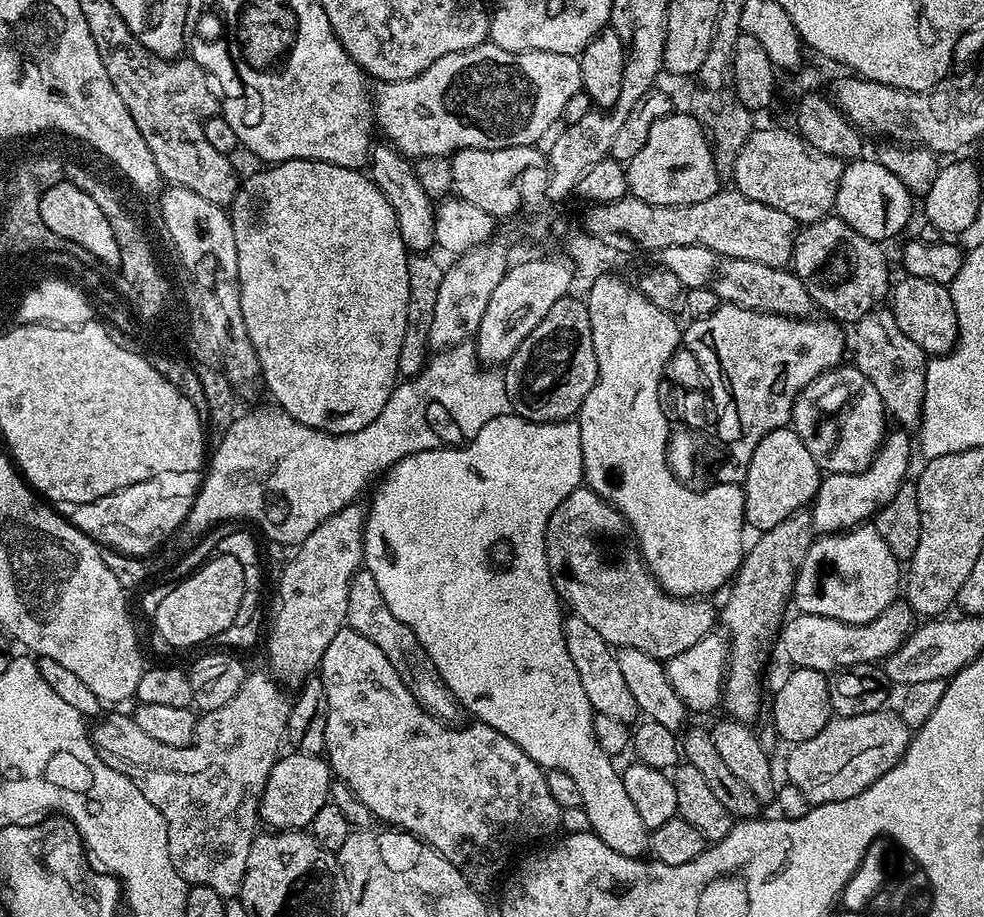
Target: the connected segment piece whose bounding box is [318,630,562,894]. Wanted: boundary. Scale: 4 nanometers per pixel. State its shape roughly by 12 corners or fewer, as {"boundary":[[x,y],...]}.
{"boundary":[[334,634],[331,771],[476,892],[561,827],[546,772]]}

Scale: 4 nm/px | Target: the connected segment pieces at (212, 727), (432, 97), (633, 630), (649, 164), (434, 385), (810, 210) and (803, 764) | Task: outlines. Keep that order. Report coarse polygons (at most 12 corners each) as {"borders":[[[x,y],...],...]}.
{"borders":[[[249,671],[182,748],[112,710],[90,732],[160,776],[174,870],[239,897],[289,701]],[[485,42],[379,85],[405,158],[535,145],[576,56]],[[587,486],[544,531],[552,584],[609,646],[658,661],[713,631]],[[687,111],[662,117],[627,161],[642,202],[721,191],[713,145]],[[471,343],[437,351],[411,381],[466,438],[512,412],[503,375]],[[757,127],[735,191],[807,226],[835,209],[843,160]],[[895,711],[836,716],[791,749],[809,805],[854,798],[904,757]]]}

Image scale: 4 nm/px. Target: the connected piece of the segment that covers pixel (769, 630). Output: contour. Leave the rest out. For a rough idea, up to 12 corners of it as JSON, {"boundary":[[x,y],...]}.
{"boundary":[[811,511],[751,541],[718,612],[722,708],[760,712],[764,644],[781,635],[814,539]]}

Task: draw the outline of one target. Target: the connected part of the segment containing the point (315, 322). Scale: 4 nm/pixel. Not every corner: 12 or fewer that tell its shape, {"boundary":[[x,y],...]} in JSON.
{"boundary":[[283,160],[230,205],[262,384],[382,414],[408,257],[363,171]]}

